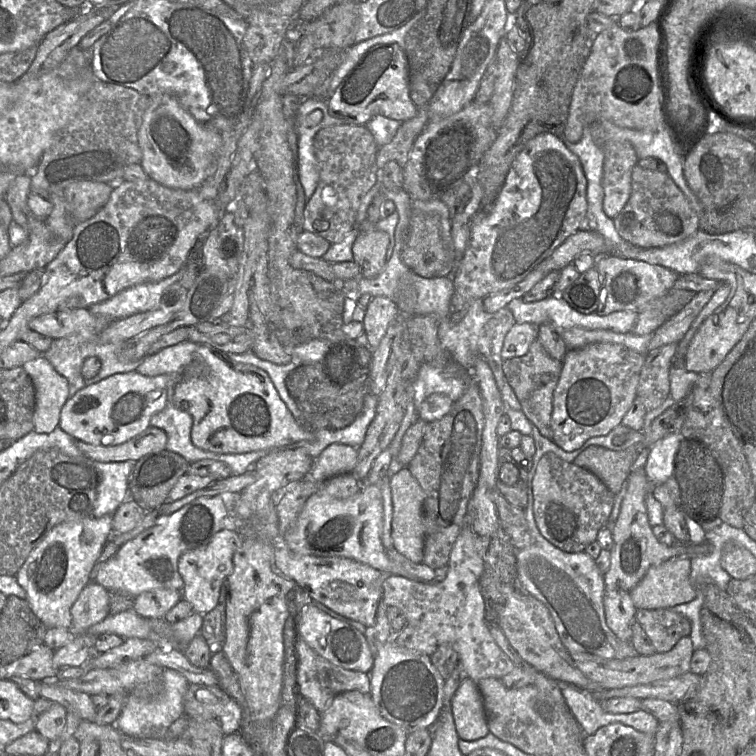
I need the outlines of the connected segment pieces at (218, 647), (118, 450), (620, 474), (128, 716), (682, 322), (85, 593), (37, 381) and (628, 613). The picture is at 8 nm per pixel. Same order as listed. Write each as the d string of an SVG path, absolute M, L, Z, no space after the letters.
M223 584L216 607L207 614L202 615L200 635L206 640L211 656L222 651L224 646L226 602L227 592Z
M149 426L139 435L119 445L93 445L77 440L77 447L86 458L93 461L138 461L147 454L166 449L167 440L165 431Z
M631 445L623 451L613 451L602 446L590 446L583 450L573 464L595 474L617 495L631 473L631 467L645 445Z
M164 669L161 692L152 698L127 695L126 703L115 721L115 726L124 735L137 739L163 739L167 728L184 715L183 699L189 683L177 671Z
M713 290L697 292L681 311L668 318L657 328L651 335L649 352L666 344L678 344L686 335L697 315L710 301L714 292Z
M88 583L73 603L70 630L74 635L85 634L90 627L110 615L109 591L97 583Z
M44 357L26 362L22 368L35 388L34 431L50 433L60 421L60 412L69 398L68 381Z
M618 590L605 593L606 623L620 640L630 642L631 627L636 619L636 611L630 592Z

